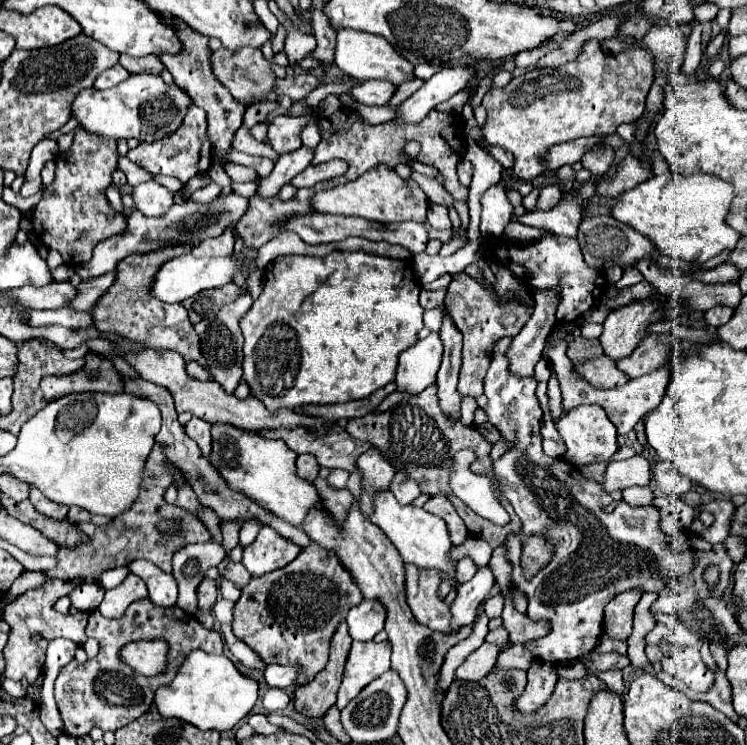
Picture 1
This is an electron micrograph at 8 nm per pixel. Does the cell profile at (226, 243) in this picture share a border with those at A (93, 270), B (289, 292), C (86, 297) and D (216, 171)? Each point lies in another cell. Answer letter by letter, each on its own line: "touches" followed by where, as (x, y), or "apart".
A: touches (213, 236)
B: apart
C: apart
D: apart

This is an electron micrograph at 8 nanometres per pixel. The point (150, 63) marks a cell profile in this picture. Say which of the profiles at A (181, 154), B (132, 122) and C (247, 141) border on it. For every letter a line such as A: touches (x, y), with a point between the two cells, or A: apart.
A: apart
B: touches (145, 72)
C: apart

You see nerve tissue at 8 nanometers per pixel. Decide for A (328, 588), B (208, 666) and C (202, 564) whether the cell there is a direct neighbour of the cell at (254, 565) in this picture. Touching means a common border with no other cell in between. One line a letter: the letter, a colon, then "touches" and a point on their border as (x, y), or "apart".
A: touches (280, 567)
B: apart
C: apart

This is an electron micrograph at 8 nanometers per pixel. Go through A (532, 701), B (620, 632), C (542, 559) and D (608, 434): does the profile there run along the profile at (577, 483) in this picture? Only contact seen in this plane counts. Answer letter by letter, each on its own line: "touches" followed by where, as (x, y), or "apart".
A: touches (546, 661)
B: touches (612, 599)
C: touches (546, 565)
D: touches (568, 463)

